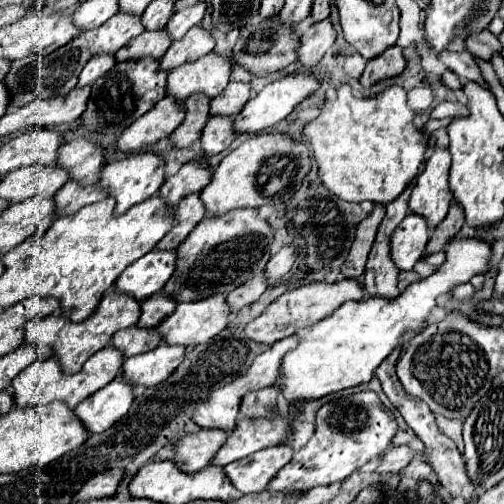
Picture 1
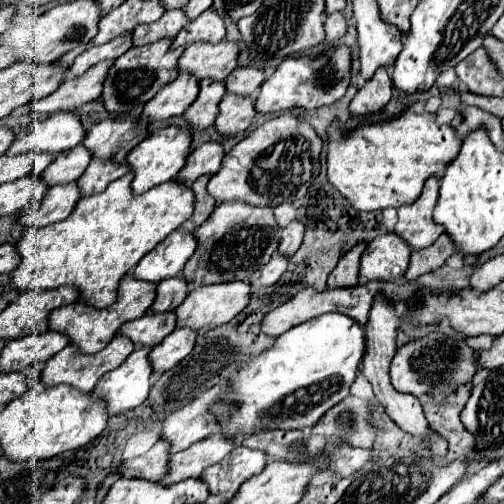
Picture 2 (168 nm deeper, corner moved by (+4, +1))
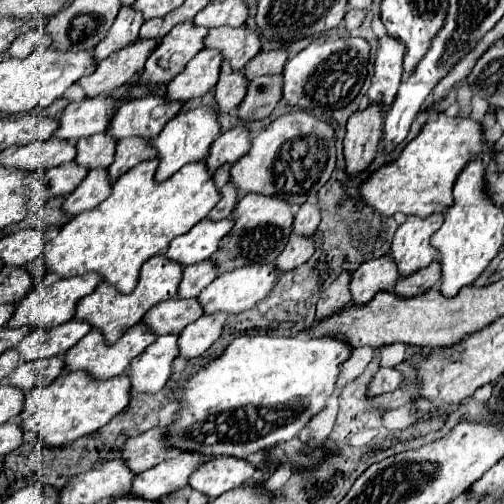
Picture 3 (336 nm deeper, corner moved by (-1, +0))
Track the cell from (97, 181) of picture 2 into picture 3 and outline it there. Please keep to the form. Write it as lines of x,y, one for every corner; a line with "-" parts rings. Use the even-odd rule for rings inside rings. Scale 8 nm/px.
124,138
116,146
114,162
108,168
108,180
116,182
124,172
128,172
136,164
152,160
152,158
154,158
154,148
150,146
150,140
144,140
144,138

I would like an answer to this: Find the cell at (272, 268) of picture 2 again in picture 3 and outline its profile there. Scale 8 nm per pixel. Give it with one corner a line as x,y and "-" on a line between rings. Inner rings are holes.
292,232
284,252
276,258
274,266
278,266
278,272
284,274
284,272
290,272
290,270
298,268
300,264
304,264
312,254
314,254
314,240

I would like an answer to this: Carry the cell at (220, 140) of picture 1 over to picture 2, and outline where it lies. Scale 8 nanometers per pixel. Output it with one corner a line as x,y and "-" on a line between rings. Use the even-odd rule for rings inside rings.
229,93
223,97
219,105
219,117
215,121
215,127
223,135
235,135
239,131
245,131
255,115
257,115
255,97

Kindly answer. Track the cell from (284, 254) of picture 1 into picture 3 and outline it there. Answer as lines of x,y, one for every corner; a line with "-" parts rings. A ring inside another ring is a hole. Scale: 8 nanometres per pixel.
314,200
300,206
300,210
294,216
294,232
312,236
320,224
320,210

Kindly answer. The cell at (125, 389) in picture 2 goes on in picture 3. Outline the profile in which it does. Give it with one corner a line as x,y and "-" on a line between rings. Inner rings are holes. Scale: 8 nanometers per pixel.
158,336
142,354
138,354
128,366
128,378
132,392
156,394
164,388
172,374
172,360
178,356
178,336

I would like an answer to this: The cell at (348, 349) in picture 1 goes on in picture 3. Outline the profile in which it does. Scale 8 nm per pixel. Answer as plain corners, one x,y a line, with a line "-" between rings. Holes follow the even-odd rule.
240,336
236,338
220,358
216,358
214,362
210,362
210,366
206,366
204,370
200,370
196,376
192,376
186,382
184,394
180,398
180,404
184,406
178,412
178,418
170,424
170,438
172,438
172,446
180,448
180,450
198,450
204,456
238,456
238,458
248,458
254,452
262,452
274,444
286,442
296,438
296,434
306,428
306,424
312,420
312,416
316,416
318,412
322,412
328,406
328,400
336,394
336,382
340,376
340,366
350,358
352,354
352,346
336,336
322,336
322,338
300,338
300,336

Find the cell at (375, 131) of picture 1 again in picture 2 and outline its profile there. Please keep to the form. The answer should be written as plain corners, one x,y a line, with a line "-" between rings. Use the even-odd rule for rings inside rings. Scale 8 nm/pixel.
425,101
411,105
401,117
379,125
363,125
343,133
333,121
329,127
327,179
357,209
381,211
415,203
429,177
441,177
461,149
461,139
451,125
439,125
435,113
425,111

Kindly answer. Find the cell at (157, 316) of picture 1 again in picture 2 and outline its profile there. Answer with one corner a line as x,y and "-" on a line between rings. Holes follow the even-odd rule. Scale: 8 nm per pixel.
183,277
165,279
157,285
157,299
155,299
151,311
155,311
155,313
173,311
185,301
187,293
189,293
189,287
187,287
187,281

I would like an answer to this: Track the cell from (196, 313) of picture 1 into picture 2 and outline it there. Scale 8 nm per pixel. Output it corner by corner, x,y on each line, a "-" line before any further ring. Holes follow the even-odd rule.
229,281
229,283
221,283
221,285
207,285
201,289
193,289
187,295
187,299
175,309
177,327
213,329
213,327
225,325
249,305
251,295
253,295
253,291
251,291
249,281

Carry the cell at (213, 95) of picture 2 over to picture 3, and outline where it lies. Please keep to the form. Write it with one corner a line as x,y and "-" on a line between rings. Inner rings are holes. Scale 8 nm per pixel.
222,62
222,68
220,68
220,78
218,78
218,84
214,88
214,100
216,100
216,106
218,106
218,112
222,114
228,114
232,108
236,108
244,94
246,94
246,78
242,72
234,72
228,62

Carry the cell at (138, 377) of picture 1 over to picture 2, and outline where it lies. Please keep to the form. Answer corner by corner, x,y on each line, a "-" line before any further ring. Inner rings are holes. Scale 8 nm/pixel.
179,327
171,335
167,335
159,345
151,351
151,361
155,371
169,371
173,369
195,345
197,331
189,327

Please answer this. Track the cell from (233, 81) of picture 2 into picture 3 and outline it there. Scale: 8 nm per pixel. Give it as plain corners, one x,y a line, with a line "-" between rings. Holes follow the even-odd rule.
272,50
272,52
260,52
256,58
252,58
252,62
246,64
244,68
244,76
246,80
254,80
256,76
274,76
274,74
282,74
284,64
288,60
288,52
286,50

